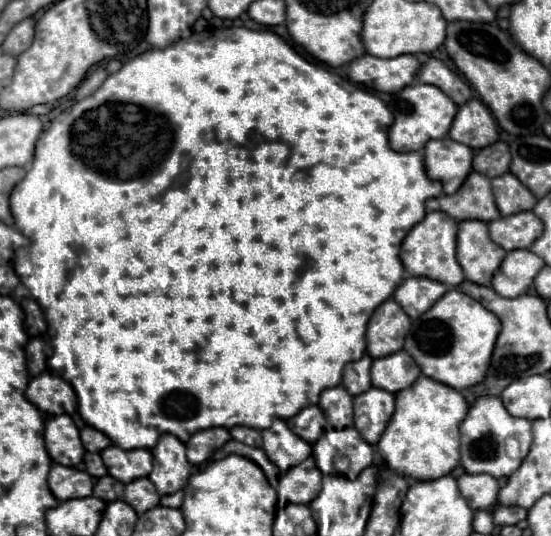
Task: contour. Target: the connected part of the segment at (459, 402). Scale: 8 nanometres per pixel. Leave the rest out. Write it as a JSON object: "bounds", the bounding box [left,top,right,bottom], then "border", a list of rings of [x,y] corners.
{"bounds":[377,376,469,480],"border":[[[419,376],[395,396],[395,412],[377,444],[381,458],[395,472],[411,480],[431,480],[451,474],[459,464],[459,424],[467,416],[467,410],[469,404],[461,392]]]}

